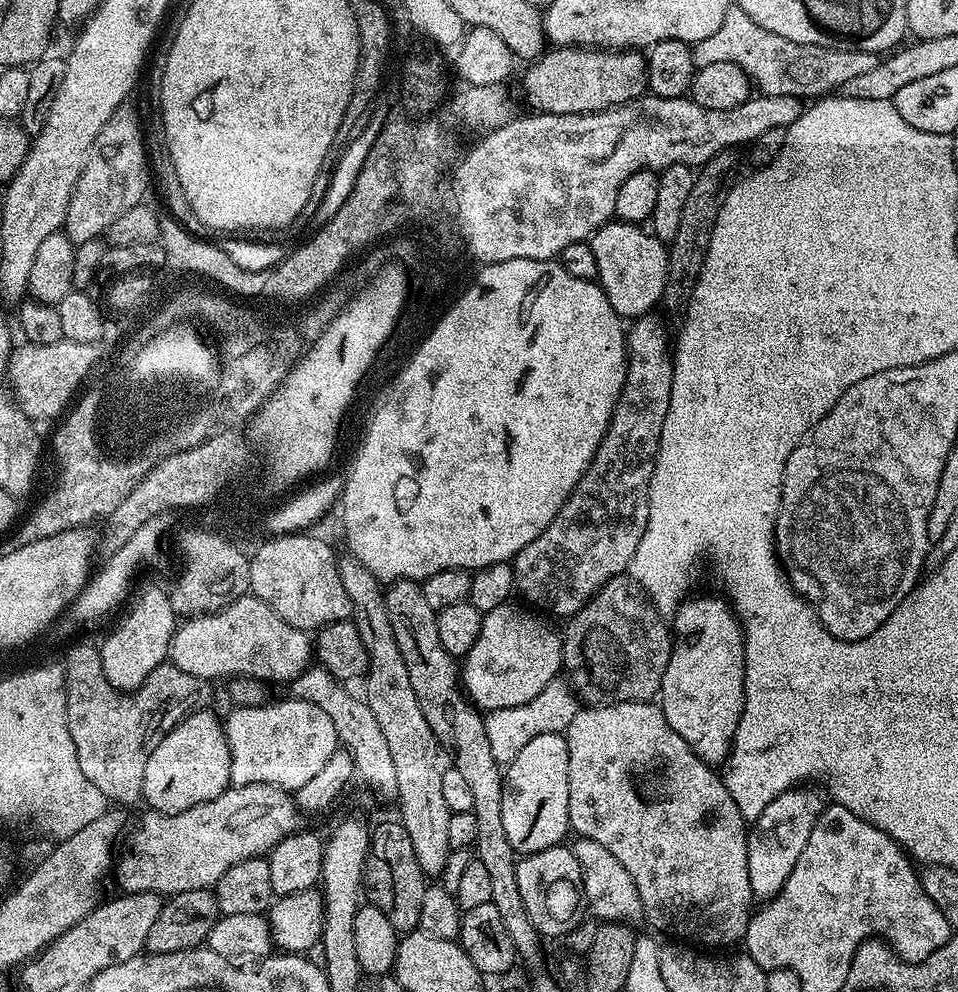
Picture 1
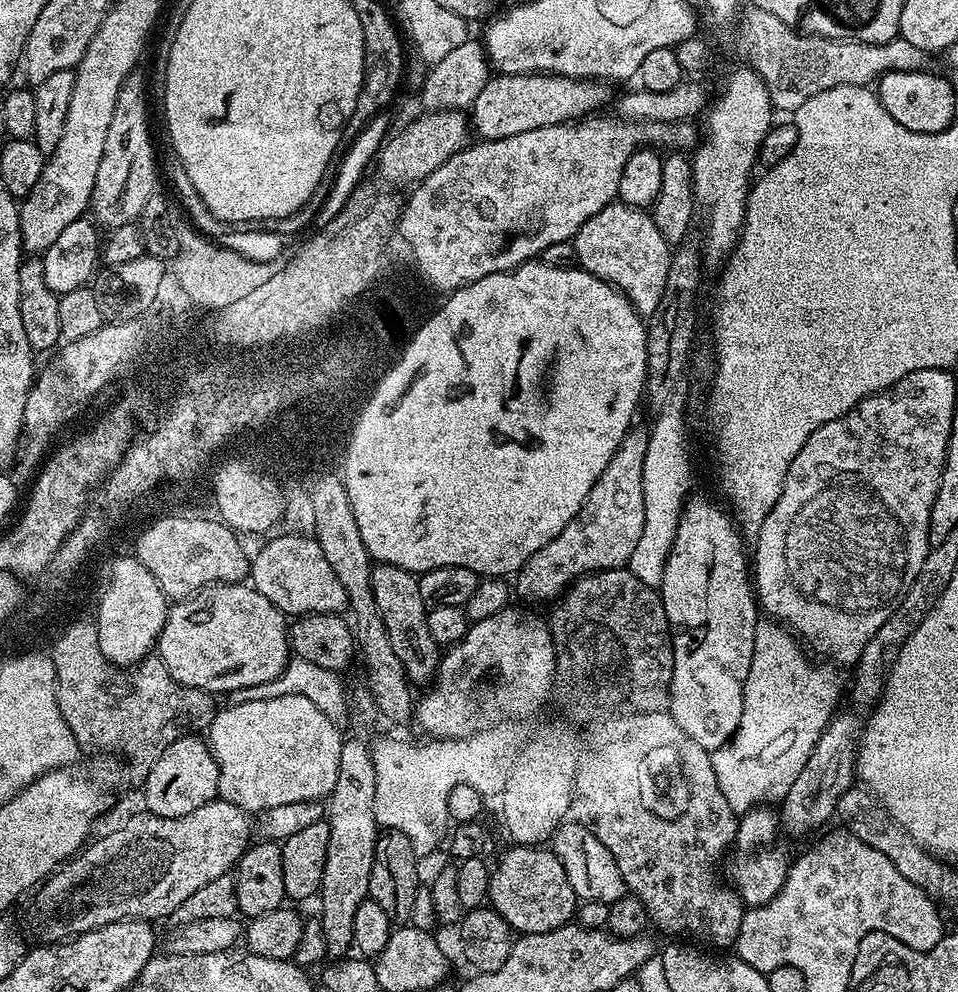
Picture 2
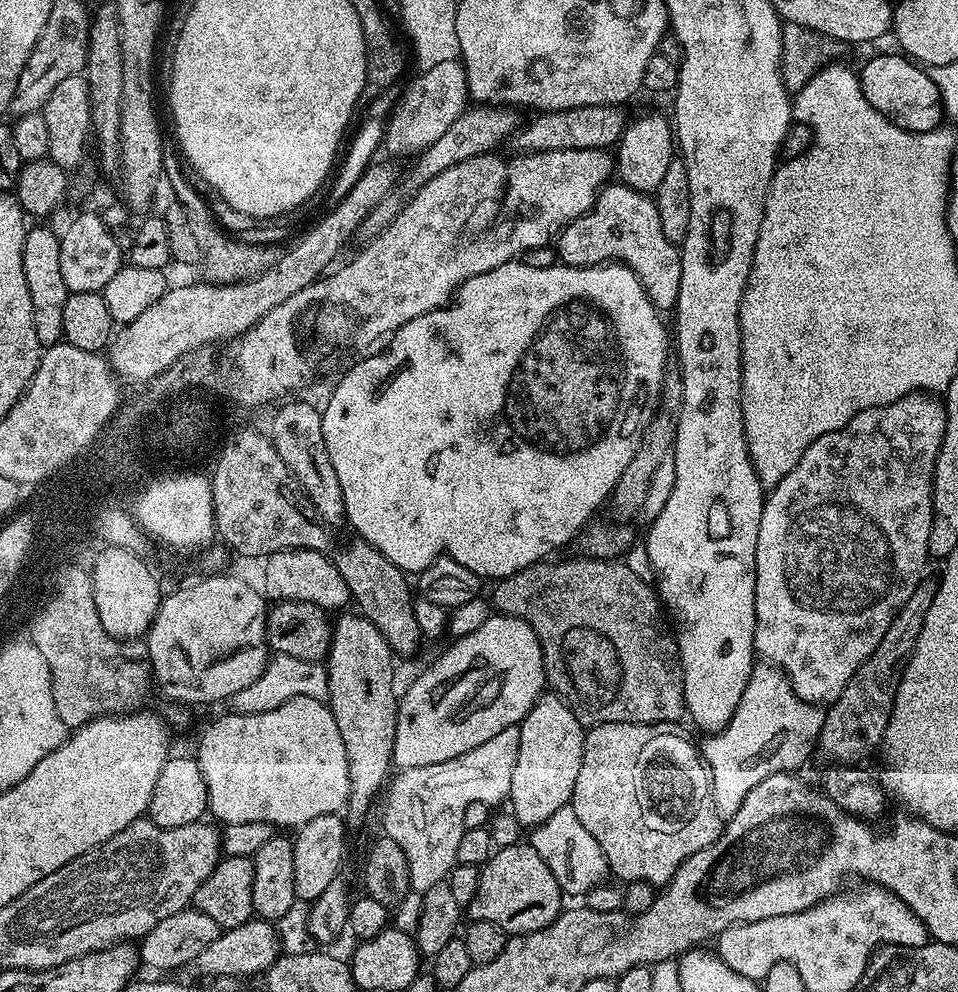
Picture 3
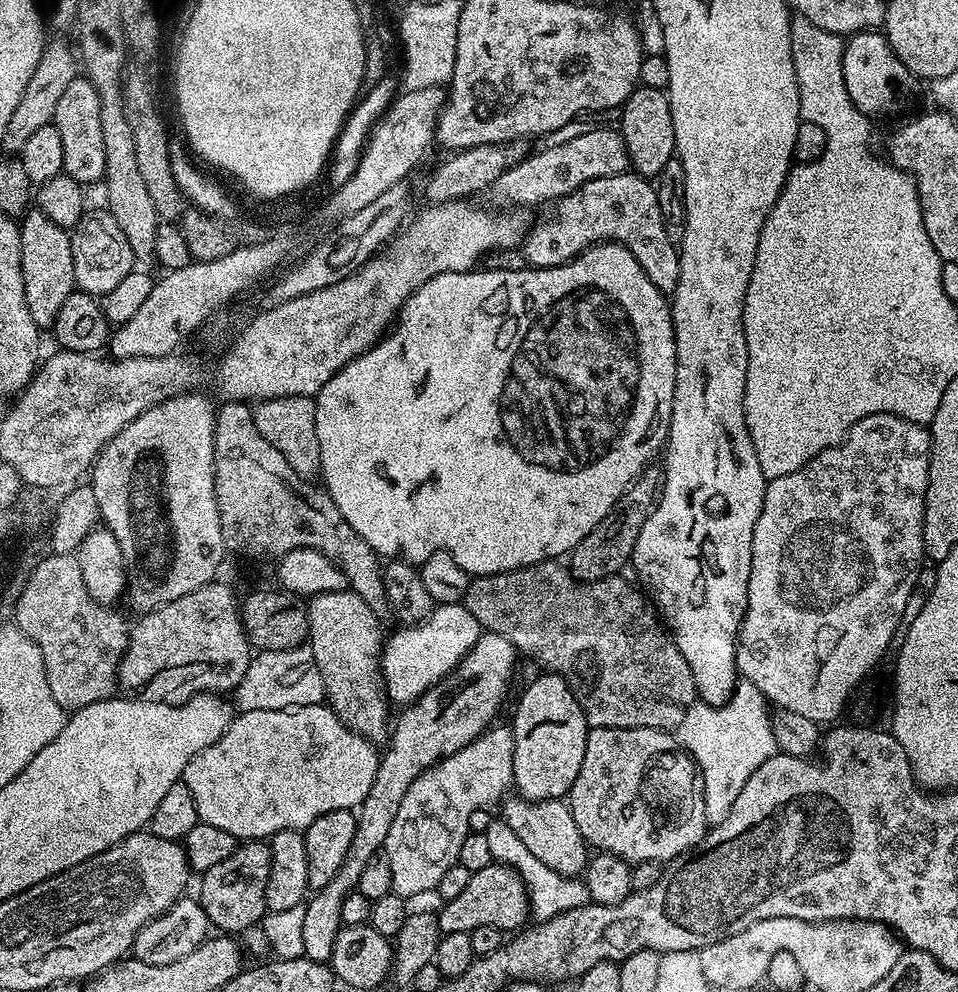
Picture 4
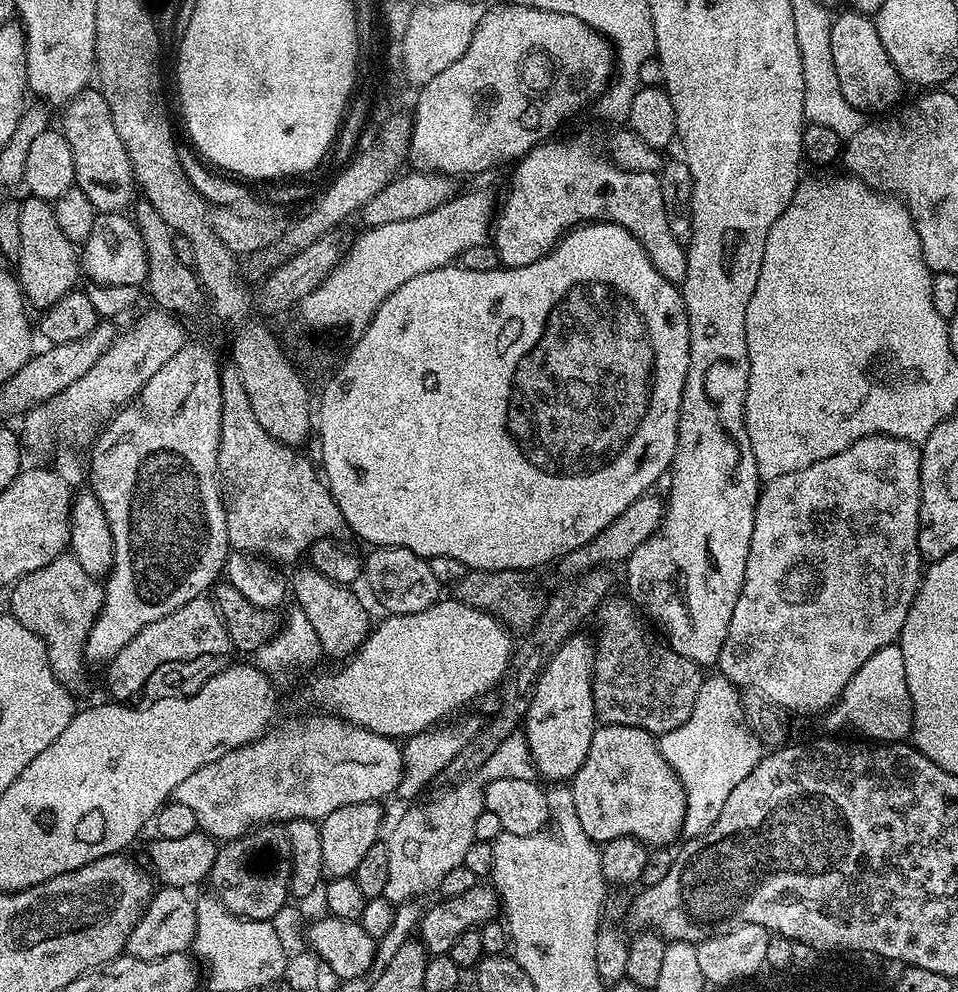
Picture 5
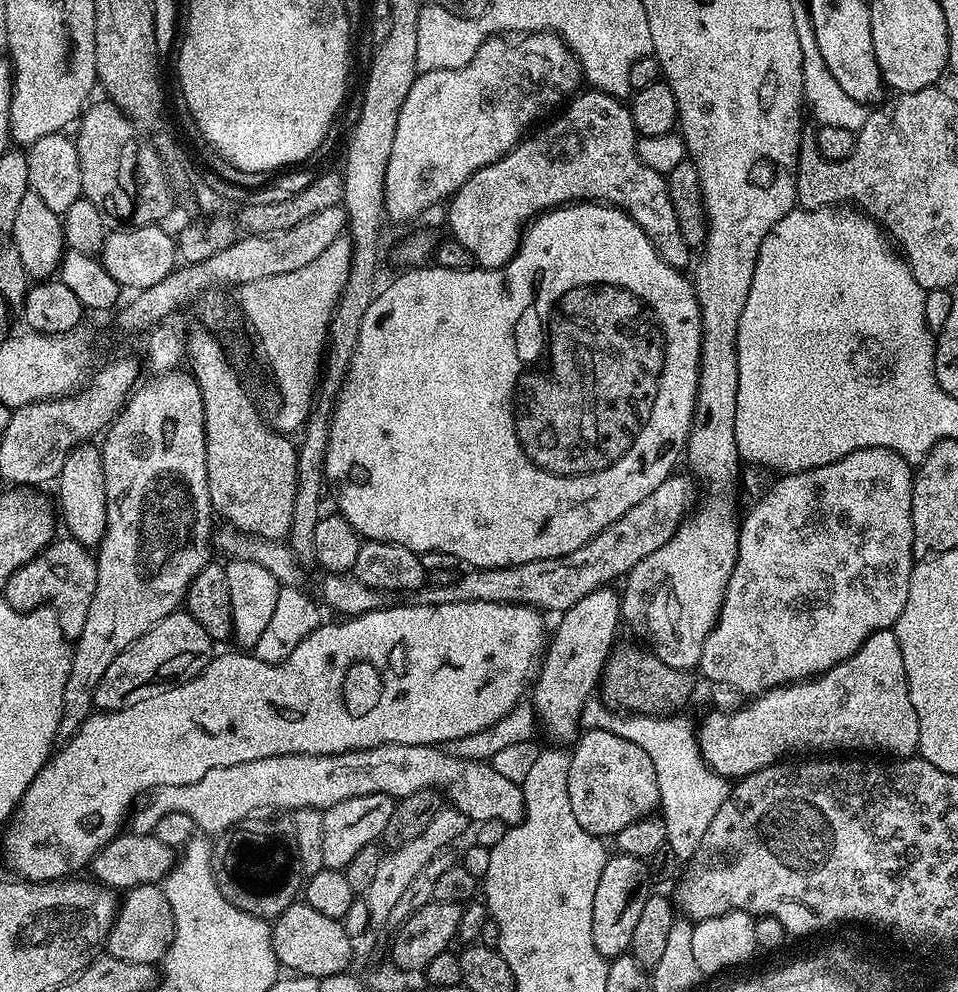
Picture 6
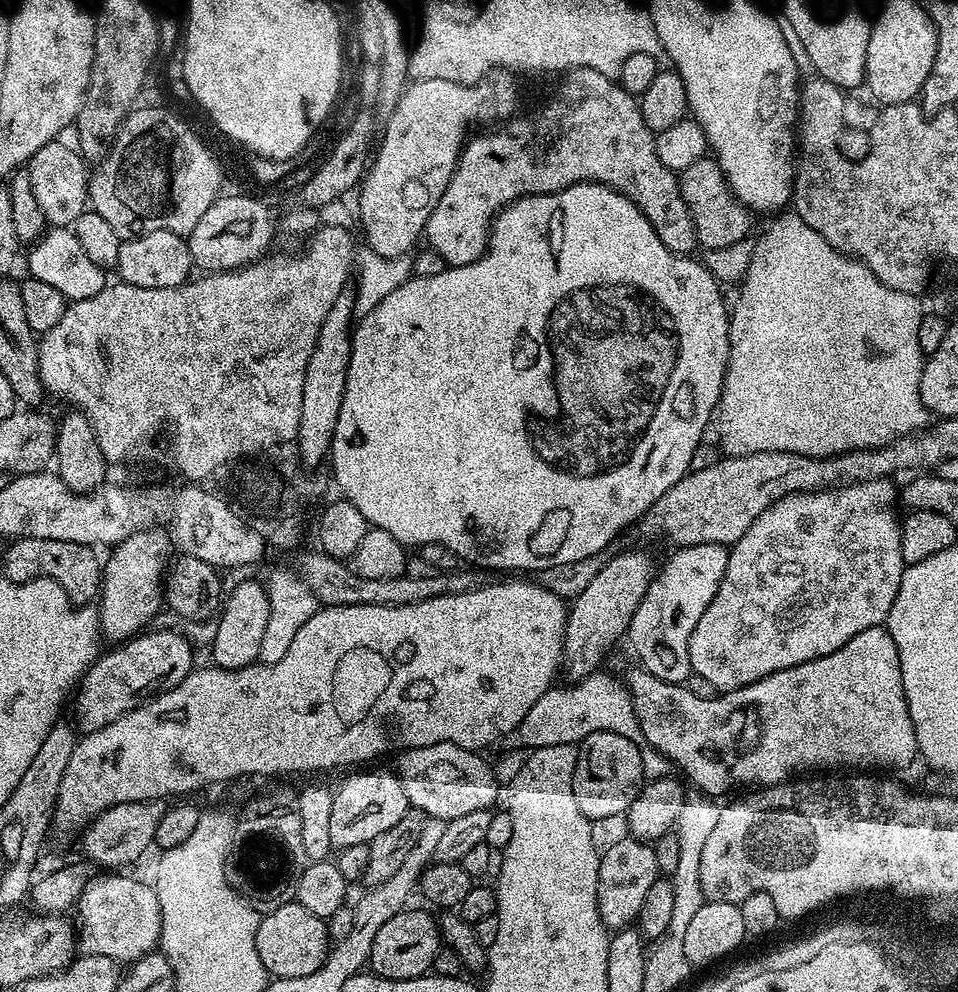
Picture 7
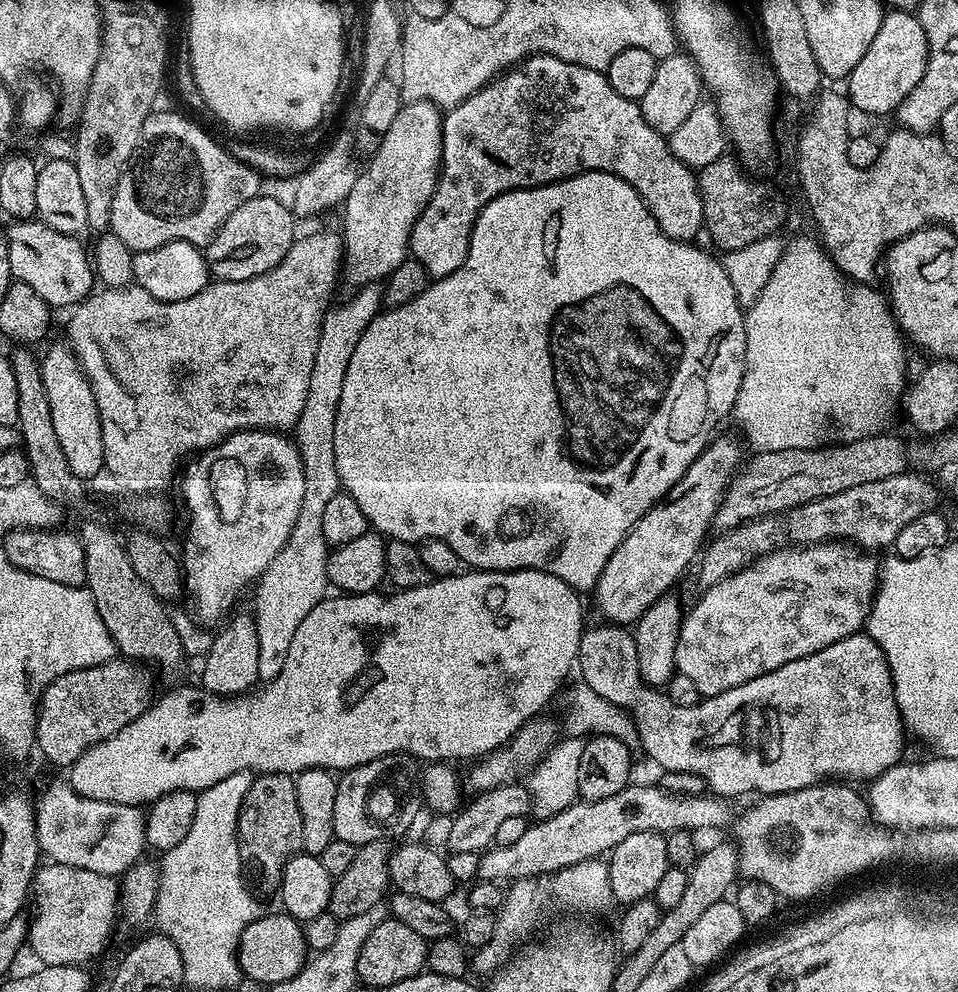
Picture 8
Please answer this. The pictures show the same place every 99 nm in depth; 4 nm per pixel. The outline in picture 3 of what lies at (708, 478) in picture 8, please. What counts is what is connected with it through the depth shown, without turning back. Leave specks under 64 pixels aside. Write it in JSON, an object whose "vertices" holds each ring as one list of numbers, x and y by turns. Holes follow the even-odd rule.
{"vertices":[[542,694,535,702,534,706,526,714,526,718,519,724,520,745,518,746,518,762,514,762,514,778,510,778,510,790,508,791,508,800,510,801,510,812,520,826,535,826,543,823,544,820,550,818,556,810,571,805,572,795,574,794,574,782,578,782,578,770,582,770,582,754,584,753,584,734,585,725,578,722,578,718,570,710,570,706,565,700,560,699,555,694]]}

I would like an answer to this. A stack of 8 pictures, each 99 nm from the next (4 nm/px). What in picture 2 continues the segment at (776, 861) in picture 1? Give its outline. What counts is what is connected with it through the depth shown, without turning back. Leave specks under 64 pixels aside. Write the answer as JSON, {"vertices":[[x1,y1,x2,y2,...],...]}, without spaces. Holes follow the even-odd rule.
{"vertices":[[837,711,832,720,824,727,824,733,810,758,802,766,802,774,794,778,794,786,785,794,778,816,782,828,792,836,804,836,811,828,823,829,828,819,836,816,836,803,847,788,853,787,856,773,856,749,858,737,866,727,865,717,856,712]]}

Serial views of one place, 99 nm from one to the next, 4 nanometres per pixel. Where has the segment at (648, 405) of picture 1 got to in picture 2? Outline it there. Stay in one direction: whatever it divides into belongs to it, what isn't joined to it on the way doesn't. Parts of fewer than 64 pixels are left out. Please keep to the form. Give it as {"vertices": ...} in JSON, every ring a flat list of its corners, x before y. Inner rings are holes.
{"vertices":[[629,430,626,434,610,460,610,466,606,466,602,478,594,482,584,507,566,522,562,534,546,542,546,546,542,546,542,550,538,550,538,554,531,556,515,573,515,595,517,592,524,600,555,601,577,578,627,565,630,554,634,554,634,546,638,546,638,538,642,538,644,525,642,470,649,433,636,431]]}

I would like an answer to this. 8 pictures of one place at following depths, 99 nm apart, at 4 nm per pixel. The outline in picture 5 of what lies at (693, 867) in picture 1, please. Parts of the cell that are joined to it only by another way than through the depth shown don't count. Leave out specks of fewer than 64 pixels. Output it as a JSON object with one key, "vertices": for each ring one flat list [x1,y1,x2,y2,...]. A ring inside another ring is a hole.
{"vertices":[[621,724,597,727,570,789,579,822,591,840,633,836,649,846,668,846,684,827,684,787,662,758,653,733]]}

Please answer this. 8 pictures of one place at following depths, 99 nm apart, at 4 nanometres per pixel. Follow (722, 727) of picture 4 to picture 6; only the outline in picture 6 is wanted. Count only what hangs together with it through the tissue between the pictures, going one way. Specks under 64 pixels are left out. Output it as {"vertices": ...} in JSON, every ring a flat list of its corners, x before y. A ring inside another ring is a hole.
{"vertices":[[600,698,588,700,580,715,580,723,585,729,605,728,634,742,634,746,642,746,642,750,650,754,650,762,654,762,654,774,658,778,658,808,661,813,664,811,666,843,674,850,677,861,686,862,694,854,698,842,702,842,702,834,706,834,710,822,714,822,714,814,718,814,722,802,726,802,730,784,700,757,698,732,693,725,691,728,684,720,664,719,668,718,625,714,613,710]]}

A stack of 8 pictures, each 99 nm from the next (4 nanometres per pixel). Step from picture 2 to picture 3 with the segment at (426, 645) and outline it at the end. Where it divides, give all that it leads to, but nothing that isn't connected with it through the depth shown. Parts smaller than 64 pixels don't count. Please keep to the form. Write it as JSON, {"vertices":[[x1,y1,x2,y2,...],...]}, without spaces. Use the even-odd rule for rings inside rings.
{"vertices":[[352,538,345,548,331,553,330,559,342,574,342,578,346,578,346,586,354,598,354,604,357,604,355,607,370,622,374,622,382,638,386,638,386,642,392,647,393,653,397,657,414,655,416,647,422,643,422,637,418,630,418,622,414,619,414,592,404,571,394,566,394,562,386,558,386,554,359,538]]}

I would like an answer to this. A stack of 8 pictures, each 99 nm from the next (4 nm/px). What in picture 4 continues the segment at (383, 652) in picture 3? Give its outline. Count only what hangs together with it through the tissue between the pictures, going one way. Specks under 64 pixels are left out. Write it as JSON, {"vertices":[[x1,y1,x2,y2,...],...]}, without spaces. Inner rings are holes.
{"vertices":[[351,590,318,594,307,605,307,643,318,666,327,707,351,732,373,742,383,741,390,732,390,701,384,689,384,671,380,668,386,639,386,632,380,629,381,617]]}

